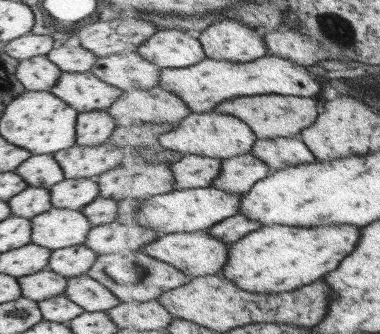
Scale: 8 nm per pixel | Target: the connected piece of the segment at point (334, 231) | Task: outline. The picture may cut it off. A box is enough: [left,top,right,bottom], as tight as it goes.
[222,224,362,294]

